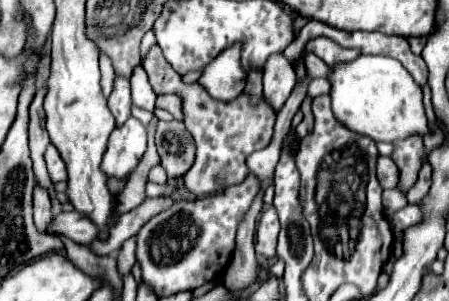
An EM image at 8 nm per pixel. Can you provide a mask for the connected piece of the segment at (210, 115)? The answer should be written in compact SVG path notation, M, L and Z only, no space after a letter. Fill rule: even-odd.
M152 45L148 49L142 67L148 73L156 95L174 93L182 99L186 127L196 141L196 161L192 169L184 175L186 189L190 189L196 195L208 195L222 191L232 183L244 181L250 173L246 167L246 155L250 155L256 149L268 147L268 143L272 141L276 111L268 107L266 97L260 97L258 103L252 103L252 97L246 91L242 91L236 99L228 103L218 101L210 97L200 83L184 83L182 77L164 59L160 45Z

